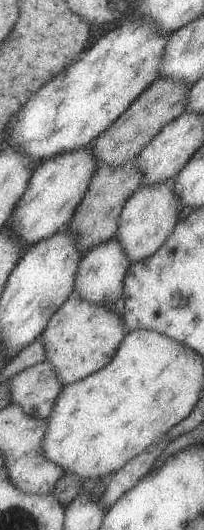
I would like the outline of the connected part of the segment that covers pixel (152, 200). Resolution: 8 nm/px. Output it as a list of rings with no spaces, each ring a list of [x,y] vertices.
[[[176,178],[144,185],[124,203],[116,238],[132,263],[152,256],[168,240],[184,215],[183,202],[178,193],[175,193],[175,180]]]

